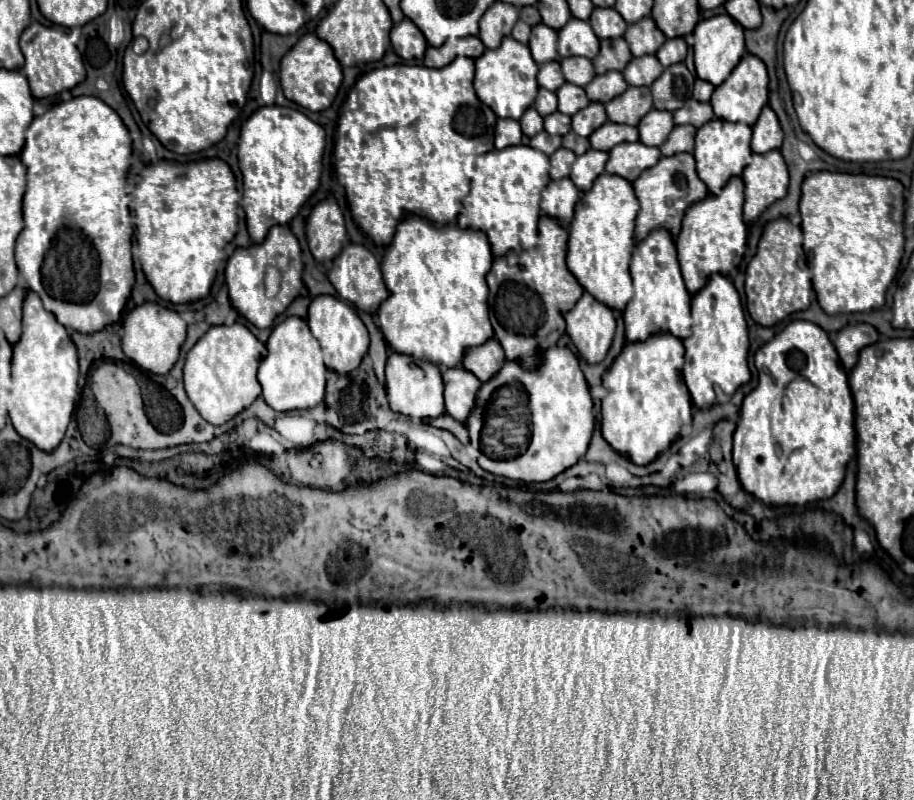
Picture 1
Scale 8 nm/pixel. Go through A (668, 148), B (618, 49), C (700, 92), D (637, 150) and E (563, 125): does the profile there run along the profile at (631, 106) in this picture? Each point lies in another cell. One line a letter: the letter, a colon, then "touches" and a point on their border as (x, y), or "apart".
A: apart
B: apart
C: apart
D: apart
E: apart

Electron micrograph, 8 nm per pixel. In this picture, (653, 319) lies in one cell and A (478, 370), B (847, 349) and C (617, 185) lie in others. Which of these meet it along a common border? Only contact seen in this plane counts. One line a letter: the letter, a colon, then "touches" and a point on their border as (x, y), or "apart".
A: apart
B: apart
C: touches (630, 278)

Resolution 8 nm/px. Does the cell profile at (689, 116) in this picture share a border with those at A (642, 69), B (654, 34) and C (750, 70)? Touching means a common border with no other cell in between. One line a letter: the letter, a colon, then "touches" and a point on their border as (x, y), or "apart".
A: apart
B: apart
C: touches (712, 109)

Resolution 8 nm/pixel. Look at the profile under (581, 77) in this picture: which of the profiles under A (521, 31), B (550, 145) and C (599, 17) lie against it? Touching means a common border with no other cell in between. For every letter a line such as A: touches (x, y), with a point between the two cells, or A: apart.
A: apart
B: apart
C: apart

